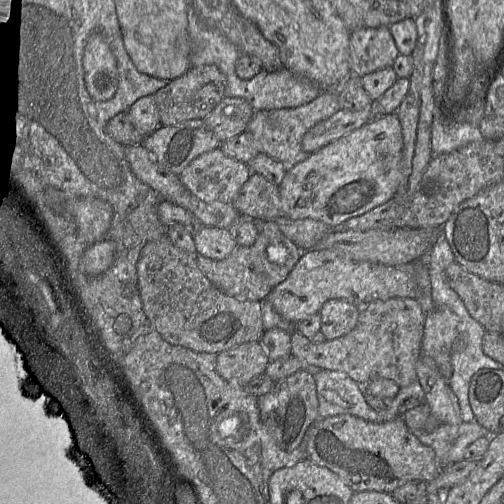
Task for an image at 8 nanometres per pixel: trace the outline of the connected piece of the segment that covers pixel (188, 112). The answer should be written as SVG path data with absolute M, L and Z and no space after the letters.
M214 65L191 66L184 74L153 94L159 112L160 126L171 126L186 120L204 119L224 97L225 75Z

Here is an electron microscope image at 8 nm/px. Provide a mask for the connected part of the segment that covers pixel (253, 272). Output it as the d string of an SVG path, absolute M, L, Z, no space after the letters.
M274 220L257 222L257 237L251 246L237 246L222 260L197 256L197 264L205 277L228 296L243 300L264 301L298 262L302 250L286 237Z

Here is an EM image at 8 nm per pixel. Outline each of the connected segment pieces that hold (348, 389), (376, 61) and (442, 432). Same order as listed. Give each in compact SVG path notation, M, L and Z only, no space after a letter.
M321 369L319 372L313 375L317 397L319 402L318 417L324 419L327 417L349 414L358 418L364 419L372 423L385 423L397 418L397 413L400 413L400 406L403 402L411 397L419 400L425 400L423 388L418 380L413 382L407 387L400 388L399 393L393 399L393 408L386 412L377 412L371 408L365 399L365 391L363 385L355 382L346 373Z
M389 27L359 28L350 35L350 66L352 74L366 74L393 67L399 51Z
M476 421L462 422L459 426L440 425L432 433L424 429L410 430L421 443L430 447L442 466L464 460L467 448L481 437L491 437L488 430Z

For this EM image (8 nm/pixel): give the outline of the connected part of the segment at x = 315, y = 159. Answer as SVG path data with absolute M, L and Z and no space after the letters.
M397 113L376 116L360 128L309 154L286 171L278 185L284 215L291 219L312 218L327 224L333 230L348 230L344 229L347 220L360 216L395 196L403 182L402 156L403 134Z

